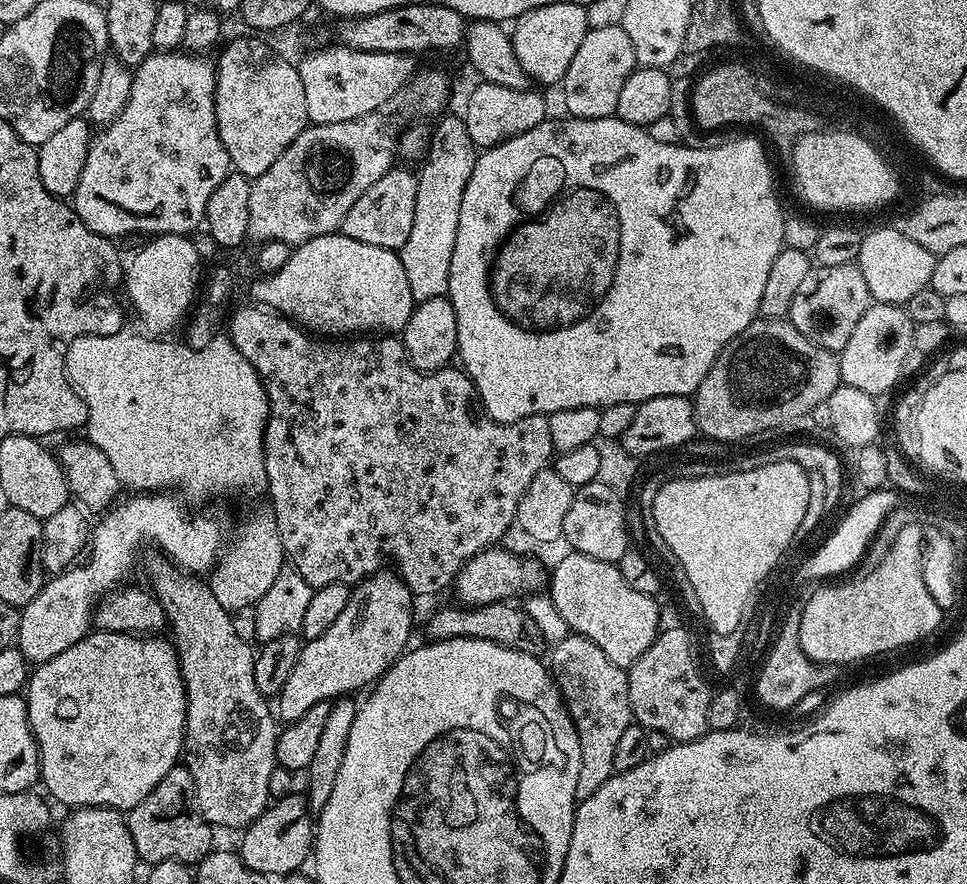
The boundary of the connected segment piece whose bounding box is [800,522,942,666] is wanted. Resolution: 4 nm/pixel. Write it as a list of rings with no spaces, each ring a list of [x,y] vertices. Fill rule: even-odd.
[[[912,523],[894,538],[890,554],[878,562],[878,566],[867,569],[857,580],[848,580],[845,584],[828,582],[817,587],[803,601],[802,628],[800,645],[802,650],[816,664],[852,664],[855,660],[868,660],[871,656],[880,656],[883,652],[892,652],[895,648],[904,648],[907,644],[916,644],[924,640],[940,624],[942,609],[930,594],[923,578],[925,542],[919,523]]]

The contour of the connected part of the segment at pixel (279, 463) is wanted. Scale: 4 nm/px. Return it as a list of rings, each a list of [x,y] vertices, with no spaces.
[[[240,308],[233,316],[231,313],[226,332],[235,348],[254,366],[268,395],[268,421],[264,427],[264,469],[268,479],[266,493],[272,499],[270,511],[278,522],[278,534],[282,534],[282,550],[287,563],[296,568],[298,574],[306,578],[306,582],[310,582],[313,590],[331,584],[355,586],[367,576],[381,571],[385,567],[384,559],[396,563],[395,571],[413,597],[436,596],[443,588],[451,589],[460,567],[466,561],[503,541],[500,539],[507,534],[508,527],[516,524],[518,502],[522,502],[526,486],[534,482],[534,474],[549,467],[554,449],[550,442],[547,415],[537,414],[509,424],[500,424],[478,411],[476,388],[467,372],[456,366],[439,368],[436,372],[419,372],[408,361],[403,339],[395,335],[380,334],[375,338],[317,338],[271,310],[252,308]]]

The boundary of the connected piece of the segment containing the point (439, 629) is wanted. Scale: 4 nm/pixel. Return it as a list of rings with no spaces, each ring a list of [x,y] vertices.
[[[499,600],[489,604],[475,606],[455,606],[456,608],[440,608],[428,620],[429,641],[453,640],[455,636],[462,638],[478,638],[486,642],[498,642],[507,648],[522,650],[531,656],[540,656],[546,641],[538,622],[530,618],[527,607],[515,608],[515,603]]]

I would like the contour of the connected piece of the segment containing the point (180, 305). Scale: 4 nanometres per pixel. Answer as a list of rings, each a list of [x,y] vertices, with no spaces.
[[[174,234],[151,237],[129,266],[127,263],[124,272],[124,291],[126,290],[133,308],[138,312],[149,333],[169,333],[166,331],[172,329],[179,322],[185,311],[186,314],[191,309],[190,304],[195,294],[197,297],[200,288],[198,284],[202,274],[202,262],[200,254],[191,240],[191,237]]]

